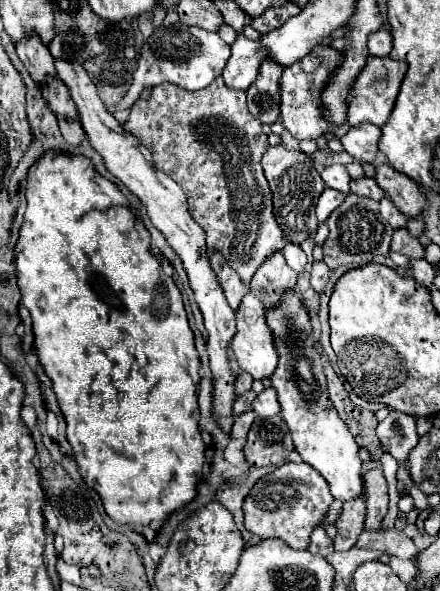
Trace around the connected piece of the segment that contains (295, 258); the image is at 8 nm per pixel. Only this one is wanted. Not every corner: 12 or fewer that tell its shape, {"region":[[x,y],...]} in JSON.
{"region":[[286,244],[282,254],[294,272],[306,266],[306,254],[298,244]]}

